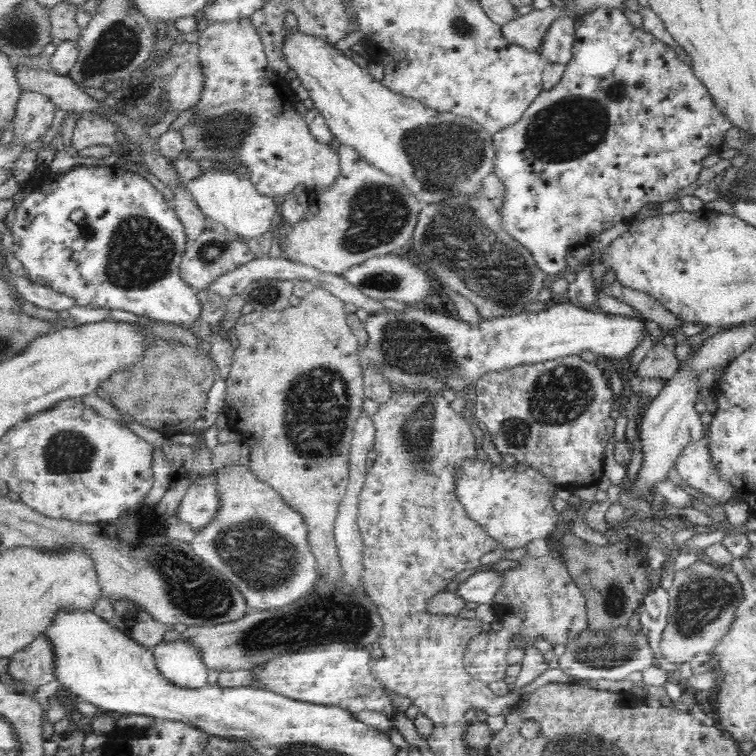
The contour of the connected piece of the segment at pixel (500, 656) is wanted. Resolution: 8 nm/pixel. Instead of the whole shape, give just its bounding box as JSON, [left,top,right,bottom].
[464,539,587,685]

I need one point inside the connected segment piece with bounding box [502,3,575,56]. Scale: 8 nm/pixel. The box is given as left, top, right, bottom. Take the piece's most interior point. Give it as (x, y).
(528, 30)

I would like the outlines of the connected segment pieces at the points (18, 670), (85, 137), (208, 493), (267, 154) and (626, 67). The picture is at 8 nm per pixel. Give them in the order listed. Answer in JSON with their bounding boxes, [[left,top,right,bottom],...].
[[8,635,55,686],[70,114,118,151],[176,473,218,533],[195,18,341,198],[493,7,734,276]]

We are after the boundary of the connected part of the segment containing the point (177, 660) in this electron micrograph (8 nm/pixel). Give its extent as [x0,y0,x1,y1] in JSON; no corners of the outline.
[152,641,207,689]

